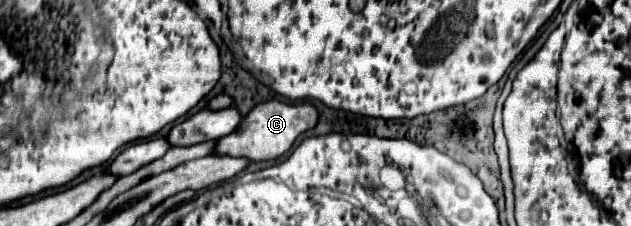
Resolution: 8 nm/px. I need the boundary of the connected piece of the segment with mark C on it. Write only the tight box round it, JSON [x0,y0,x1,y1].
[216,101,318,161]

